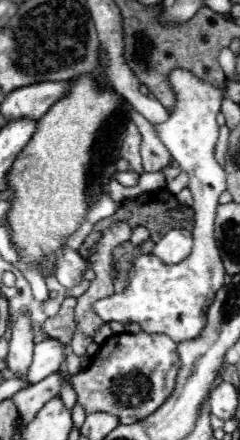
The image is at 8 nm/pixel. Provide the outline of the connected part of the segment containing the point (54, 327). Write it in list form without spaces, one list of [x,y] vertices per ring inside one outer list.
[[[66,298],[60,312],[54,318],[48,318],[40,326],[40,330],[50,338],[58,338],[60,342],[70,344],[74,334],[74,306],[76,306],[76,298]]]

